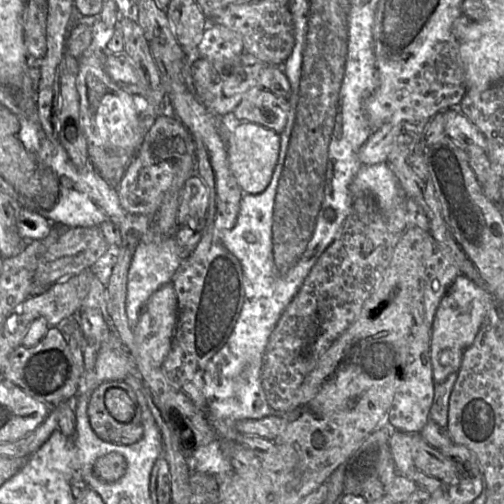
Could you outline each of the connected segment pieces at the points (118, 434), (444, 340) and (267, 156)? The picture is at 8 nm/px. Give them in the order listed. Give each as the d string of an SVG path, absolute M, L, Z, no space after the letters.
M124 380L103 382L90 395L87 413L90 425L94 432L102 440L118 445L129 445L139 441L144 428L140 419L140 413L127 423L117 421L111 416L105 406L106 393L113 388L121 388L131 391L131 386Z
M458 275L440 301L431 328L431 363L435 384L443 382L460 369L464 352L472 344L489 309L493 295L465 275Z
M242 122L233 128L226 142L230 170L244 194L257 194L269 185L280 151L279 133L256 123Z

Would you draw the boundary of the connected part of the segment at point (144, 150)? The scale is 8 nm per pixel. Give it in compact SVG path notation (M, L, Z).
M174 114L157 115L118 186L121 206L132 214L156 217L174 181L182 186L195 173L195 166L196 147L190 131Z

